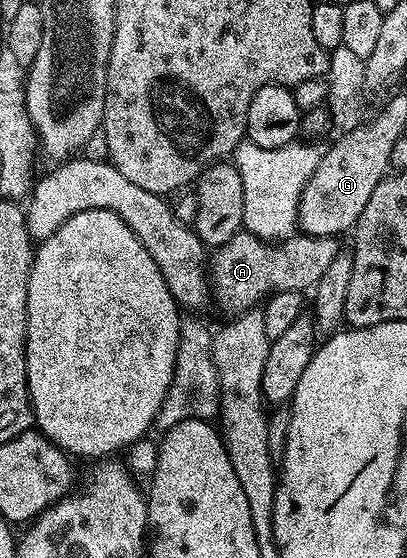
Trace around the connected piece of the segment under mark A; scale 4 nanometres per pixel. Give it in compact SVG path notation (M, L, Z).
M241 230L230 238L222 247L215 249L213 258L210 260L210 280L214 287L214 294L220 297L222 303L228 308L233 308L233 313L247 312L248 309L257 307L265 294L273 292L299 292L303 293L304 288L311 289L326 274L330 262L342 250L341 241L334 236L306 236L297 234L283 242L269 242L260 240L247 230Z

